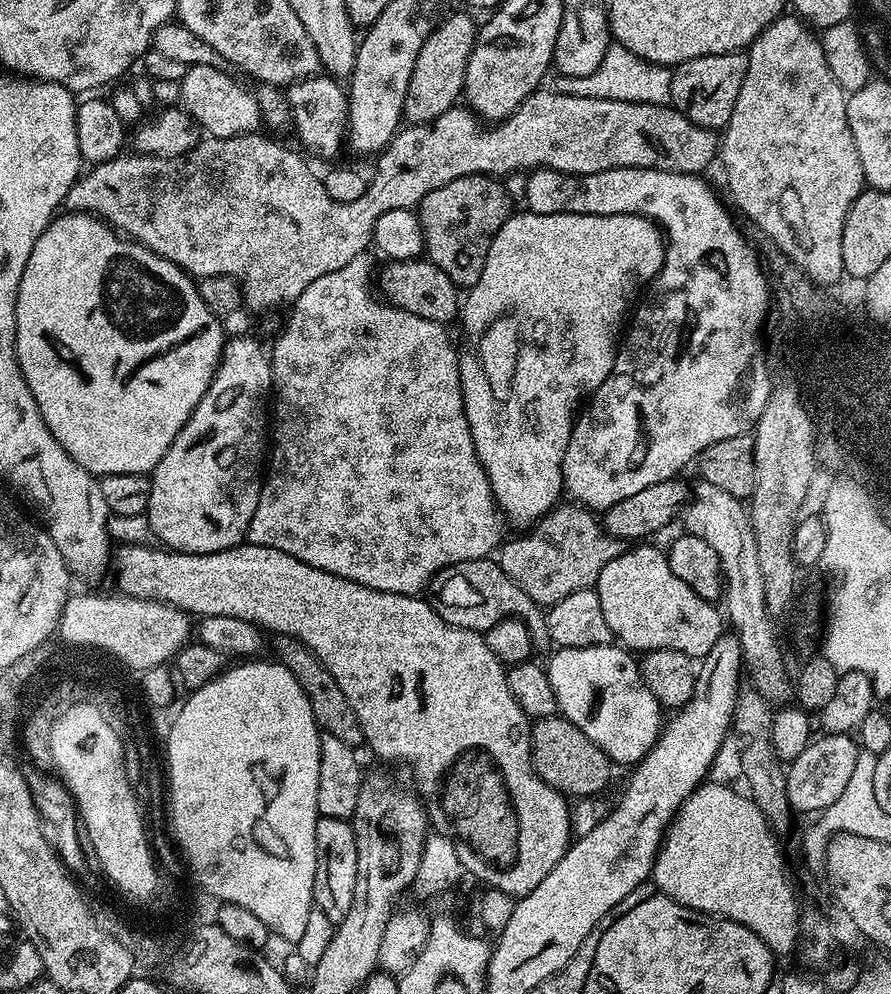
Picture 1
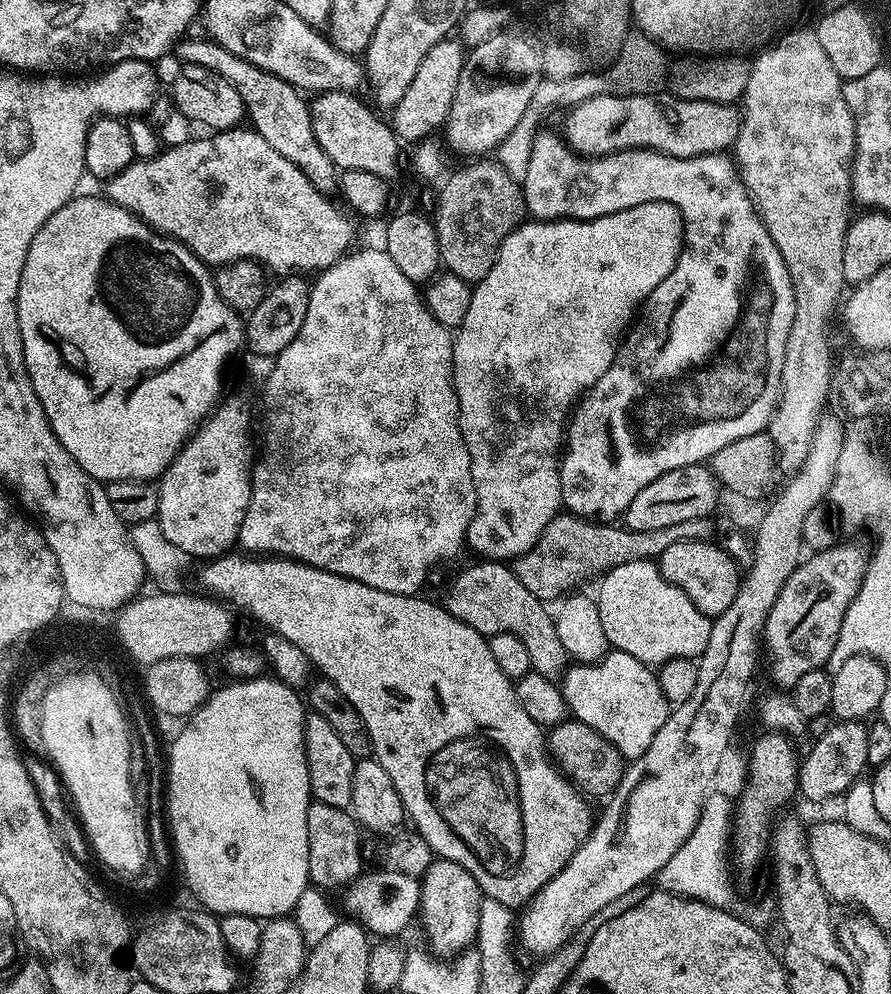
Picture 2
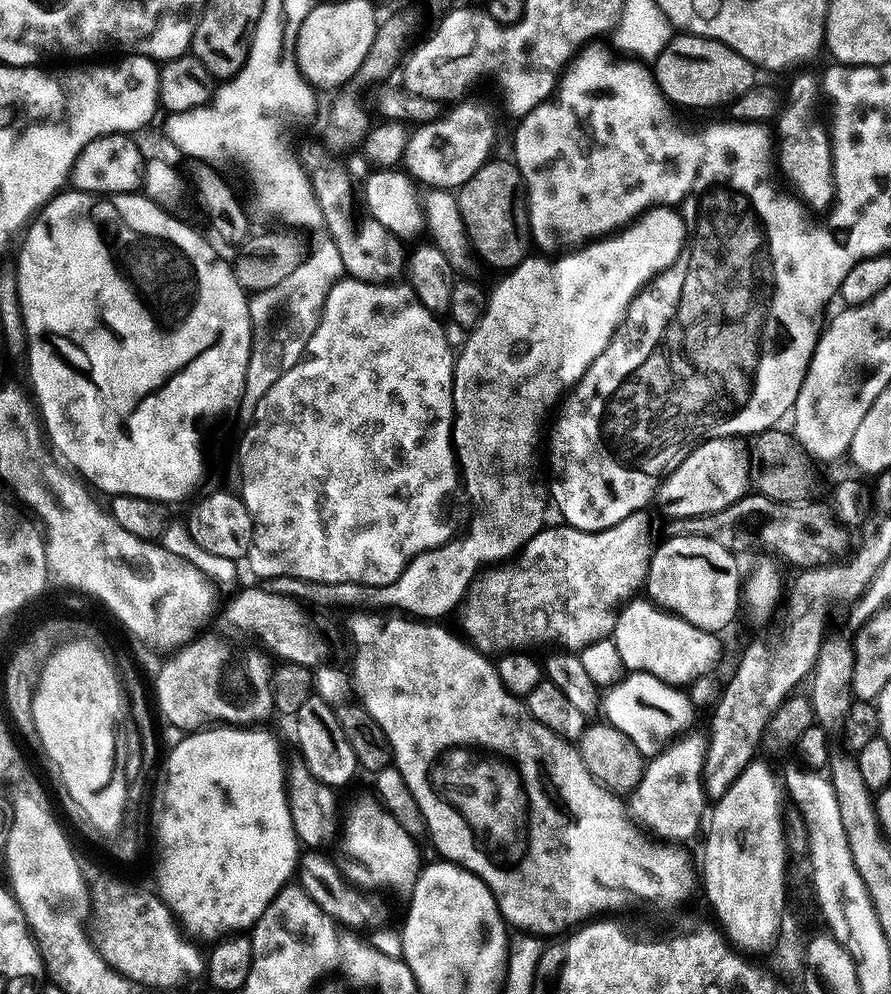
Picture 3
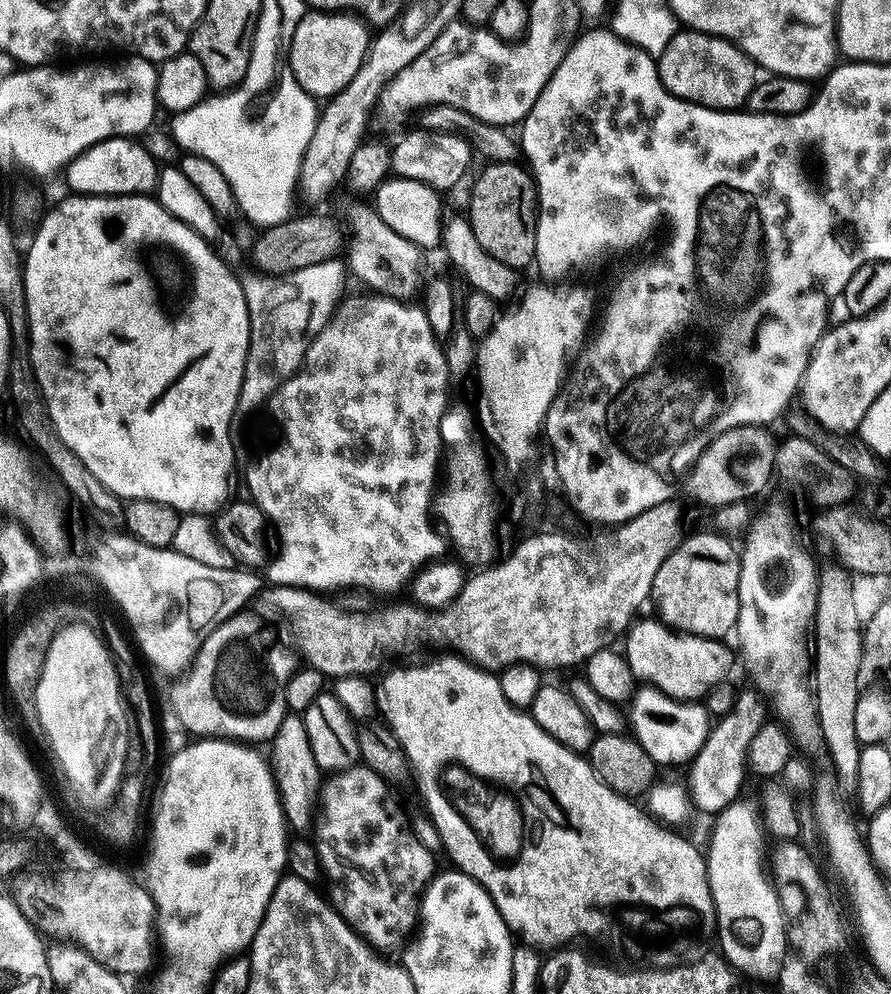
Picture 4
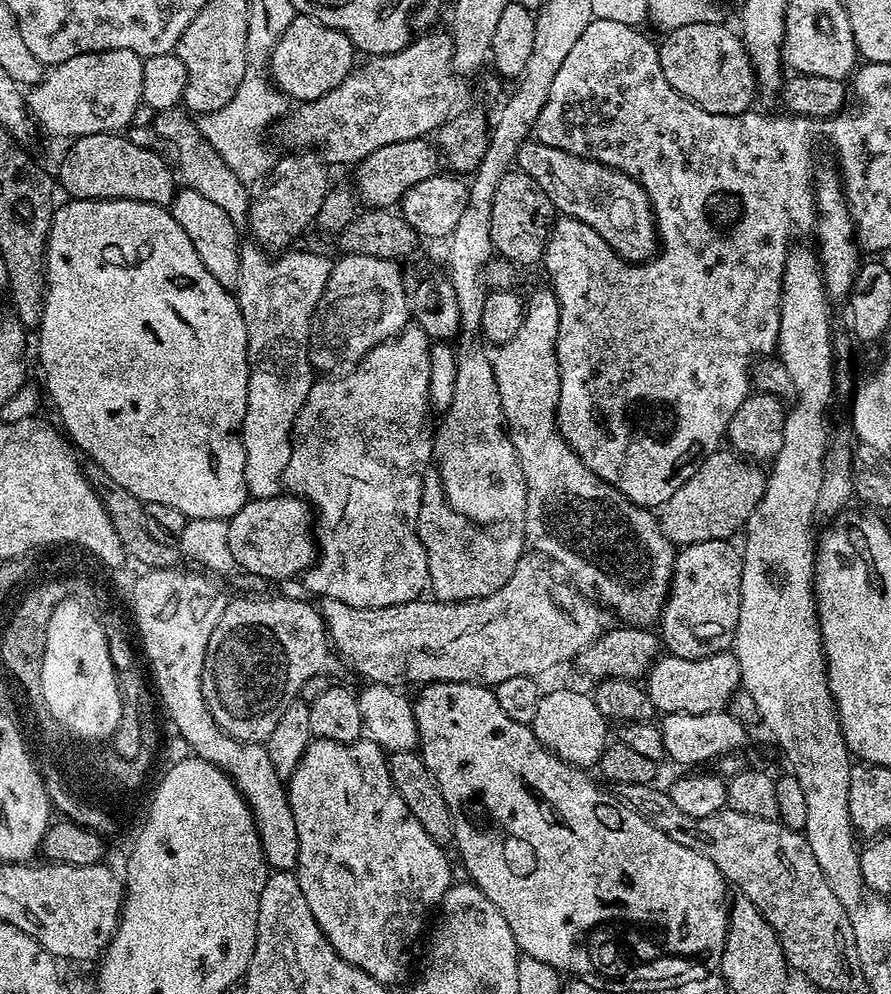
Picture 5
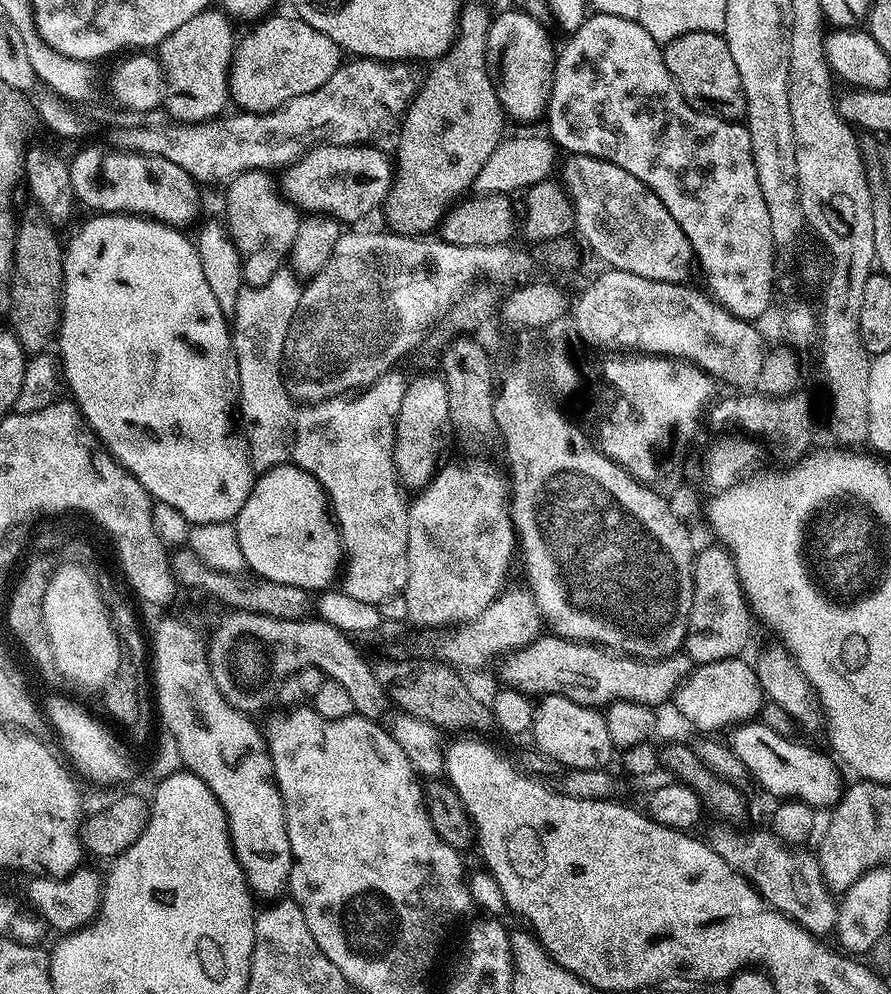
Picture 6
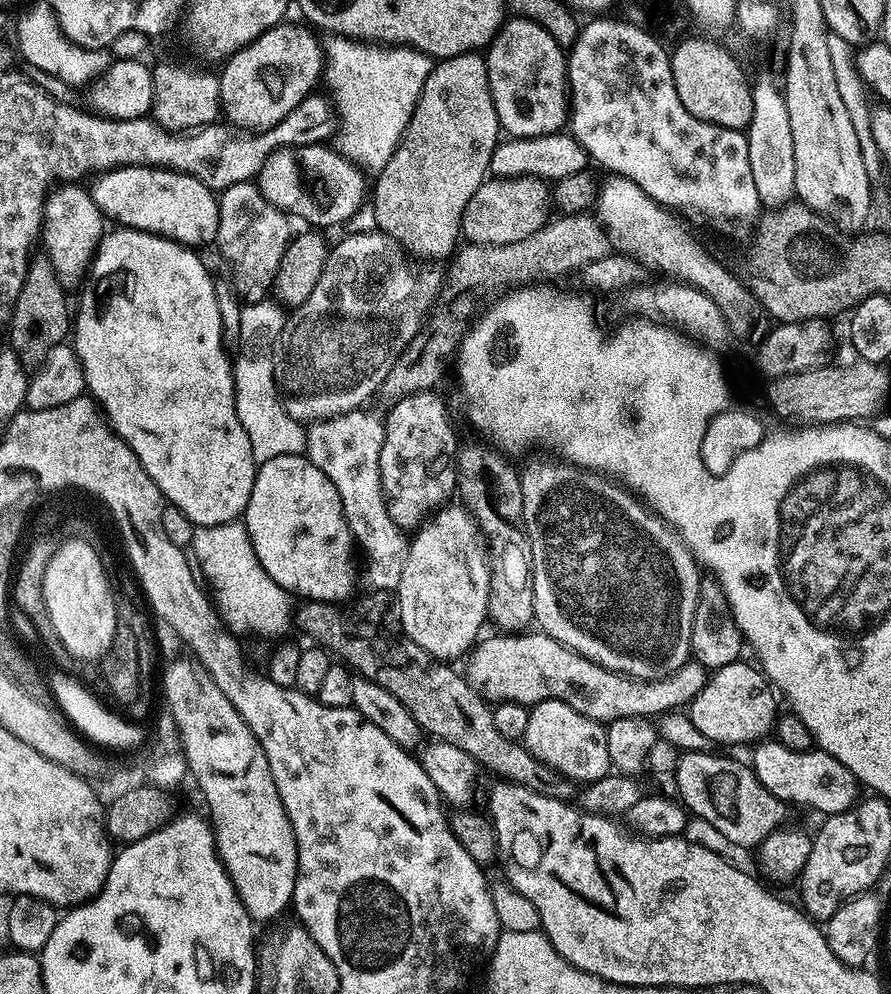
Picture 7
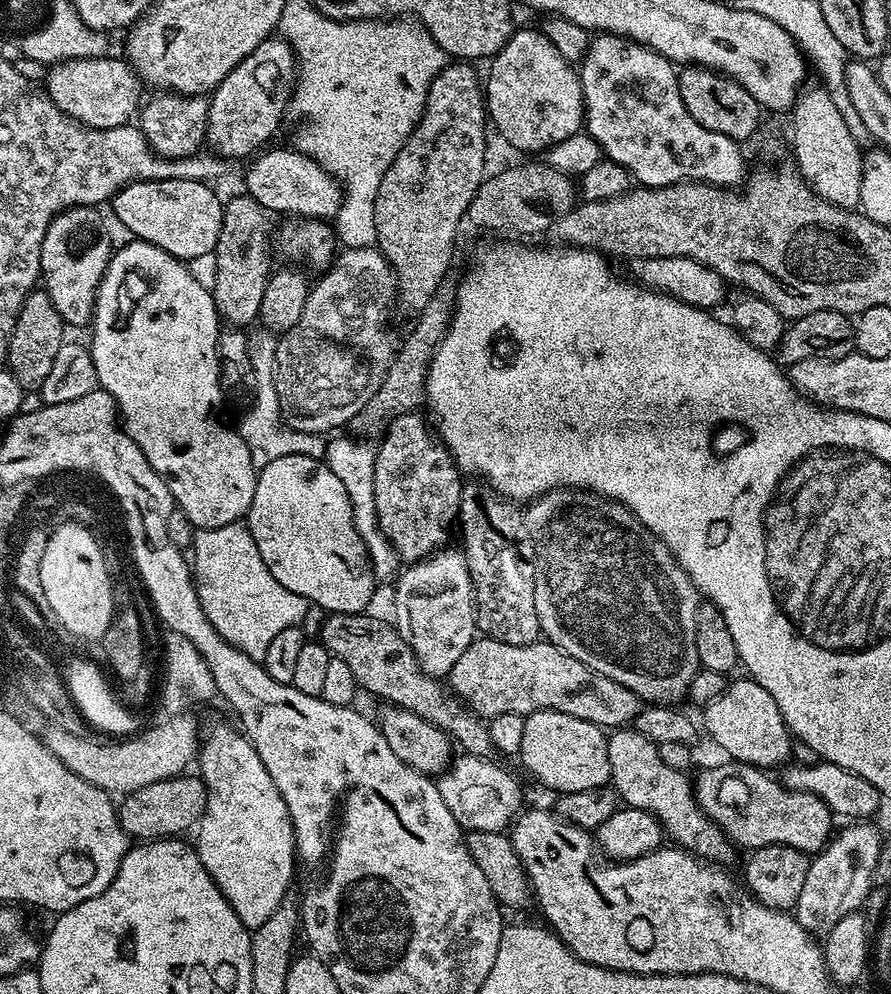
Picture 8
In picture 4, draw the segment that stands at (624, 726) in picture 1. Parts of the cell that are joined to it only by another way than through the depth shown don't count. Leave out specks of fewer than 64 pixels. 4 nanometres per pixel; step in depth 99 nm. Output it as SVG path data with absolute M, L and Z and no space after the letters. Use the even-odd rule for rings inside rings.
M644 686L630 701L630 728L633 728L631 731L642 750L650 754L655 764L684 766L696 757L706 742L710 731L710 713L703 703L675 700L654 687Z

